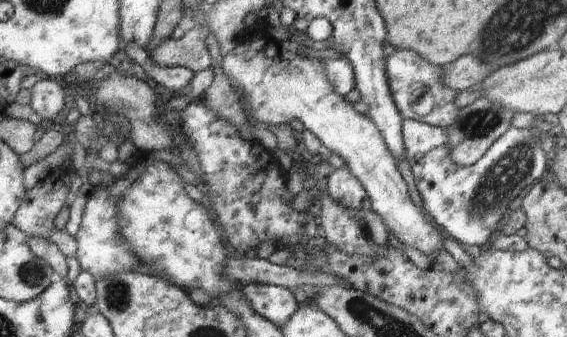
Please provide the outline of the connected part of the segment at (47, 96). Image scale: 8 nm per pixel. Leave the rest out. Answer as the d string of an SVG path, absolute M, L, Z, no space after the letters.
M43 77L30 89L31 107L42 118L52 120L64 109L65 95L58 83Z

